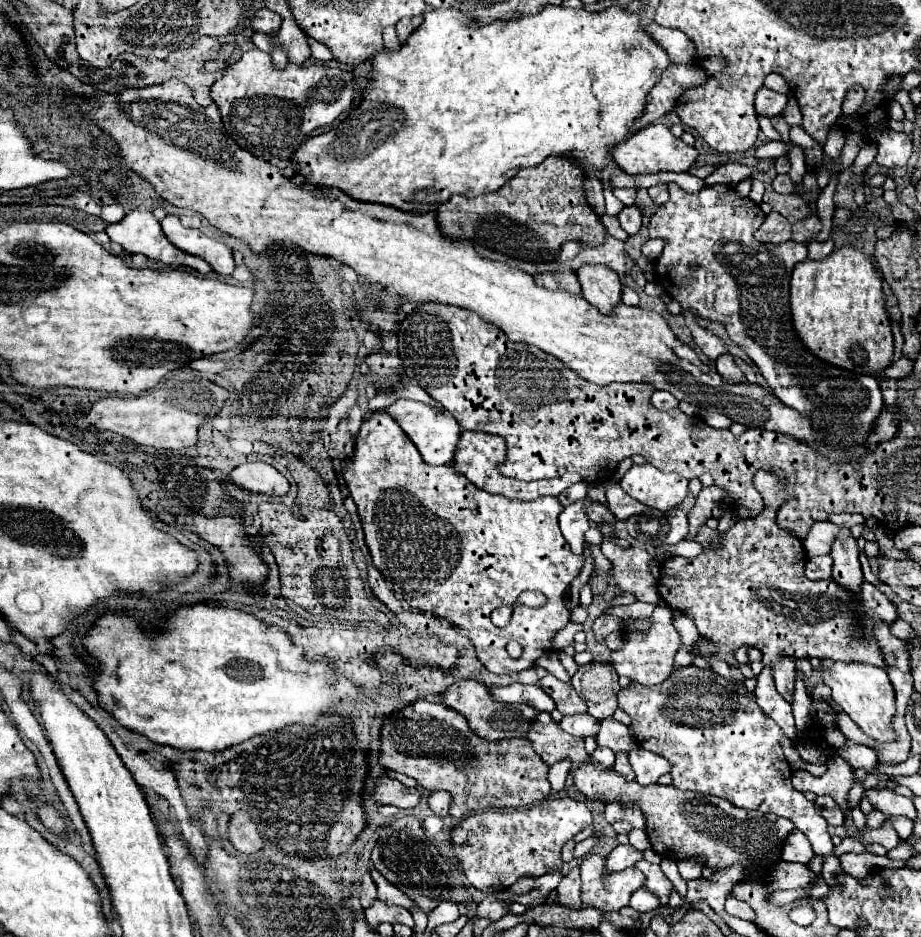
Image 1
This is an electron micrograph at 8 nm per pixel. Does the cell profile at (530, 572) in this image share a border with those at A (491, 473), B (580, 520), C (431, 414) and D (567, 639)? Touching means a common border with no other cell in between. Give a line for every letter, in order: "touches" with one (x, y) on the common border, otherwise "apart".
A: touches (495, 492)
B: touches (564, 537)
C: touches (413, 442)
D: touches (556, 634)

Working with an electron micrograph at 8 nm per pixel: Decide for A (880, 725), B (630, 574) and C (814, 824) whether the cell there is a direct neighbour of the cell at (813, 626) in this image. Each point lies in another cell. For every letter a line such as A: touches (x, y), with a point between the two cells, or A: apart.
A: touches (861, 662)
B: touches (657, 592)
C: touches (769, 715)

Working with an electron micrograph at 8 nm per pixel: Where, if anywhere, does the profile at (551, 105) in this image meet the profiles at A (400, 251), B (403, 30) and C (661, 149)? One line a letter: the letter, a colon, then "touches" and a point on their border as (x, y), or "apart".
A: touches (362, 200)
B: touches (414, 30)
C: touches (616, 142)

